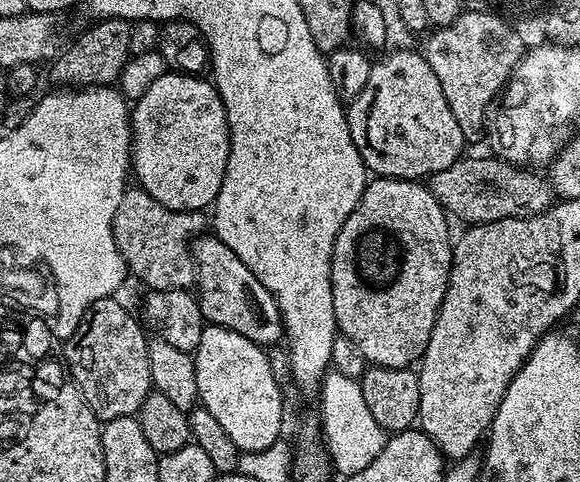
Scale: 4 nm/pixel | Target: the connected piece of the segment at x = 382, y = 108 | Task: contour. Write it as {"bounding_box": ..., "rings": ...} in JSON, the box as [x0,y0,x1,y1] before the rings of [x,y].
{"bounding_box":[346,48,464,180],"rings":[[[410,48],[395,49],[393,52],[387,53],[387,58],[382,58],[379,62],[377,59],[370,67],[368,84],[364,84],[364,92],[360,92],[360,96],[356,96],[353,102],[349,103],[346,111],[346,122],[352,132],[352,144],[356,144],[363,164],[366,165],[367,171],[374,176],[426,180],[429,179],[431,174],[440,172],[444,168],[451,166],[454,162],[457,162],[464,154],[464,150],[462,150],[464,139],[460,132],[460,124],[456,124],[456,116],[452,116],[452,108],[448,108],[448,100],[444,100],[444,88],[440,88],[440,80],[436,80],[436,72],[432,72],[432,68],[426,62],[425,57],[421,53],[413,54],[413,52],[414,50]]]}

